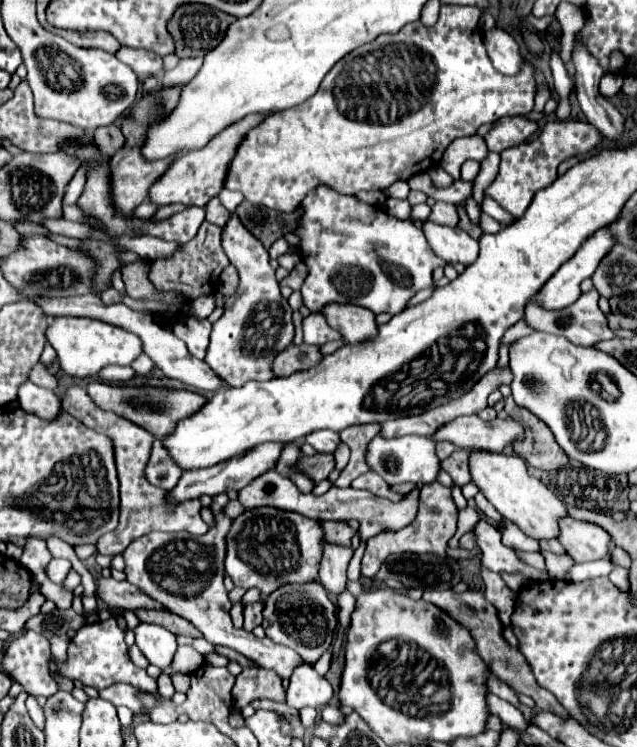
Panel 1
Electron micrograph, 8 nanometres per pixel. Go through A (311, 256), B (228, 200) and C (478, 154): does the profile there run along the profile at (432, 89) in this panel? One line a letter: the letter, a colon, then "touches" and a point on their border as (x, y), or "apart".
A: touches (329, 189)
B: touches (236, 190)
C: touches (450, 145)

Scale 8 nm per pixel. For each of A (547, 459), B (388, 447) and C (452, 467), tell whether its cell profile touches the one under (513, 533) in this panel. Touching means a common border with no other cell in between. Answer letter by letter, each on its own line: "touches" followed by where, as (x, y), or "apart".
A: apart
B: apart
C: apart

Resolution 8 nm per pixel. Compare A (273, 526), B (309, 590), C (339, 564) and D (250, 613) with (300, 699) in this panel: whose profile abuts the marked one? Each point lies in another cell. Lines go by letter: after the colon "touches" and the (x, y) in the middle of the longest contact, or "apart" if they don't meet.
A: apart
B: touches (307, 662)
C: apart
D: apart

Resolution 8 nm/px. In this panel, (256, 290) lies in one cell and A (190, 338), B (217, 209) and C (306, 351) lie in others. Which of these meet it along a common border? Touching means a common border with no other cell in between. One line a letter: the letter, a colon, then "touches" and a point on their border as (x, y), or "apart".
A: touches (209, 341)
B: touches (227, 222)
C: touches (274, 359)

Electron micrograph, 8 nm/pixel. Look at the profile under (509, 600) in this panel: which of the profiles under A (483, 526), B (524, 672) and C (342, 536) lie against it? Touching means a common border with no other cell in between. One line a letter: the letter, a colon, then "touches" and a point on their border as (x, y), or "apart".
A: touches (491, 570)
B: touches (495, 608)
C: apart

